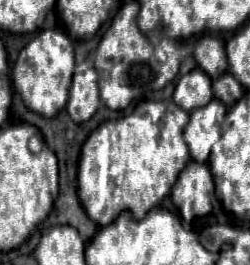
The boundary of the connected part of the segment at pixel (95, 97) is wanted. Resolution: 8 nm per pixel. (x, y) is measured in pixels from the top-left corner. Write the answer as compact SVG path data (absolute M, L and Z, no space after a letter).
M93 69L81 71L73 75L71 87L69 87L69 101L67 101L67 113L75 123L89 121L97 107L99 107L99 87L97 87L97 73Z

